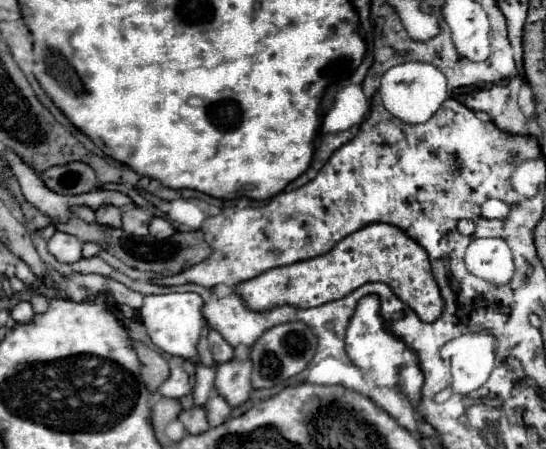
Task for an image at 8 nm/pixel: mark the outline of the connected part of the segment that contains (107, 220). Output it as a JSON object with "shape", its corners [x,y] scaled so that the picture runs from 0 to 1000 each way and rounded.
{"shape":[[[192,457],[192,461],[181,461],[174,470],[178,479],[178,497],[185,501],[200,501],[200,506],[222,506],[222,470],[214,461],[203,461],[203,457]]]}

